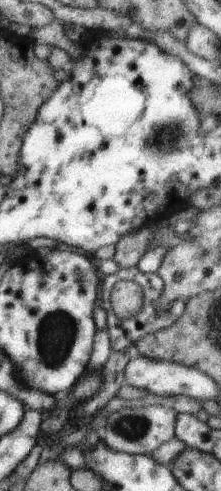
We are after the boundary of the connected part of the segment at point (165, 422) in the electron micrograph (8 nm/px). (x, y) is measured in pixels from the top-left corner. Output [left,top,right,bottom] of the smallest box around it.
[101,404,177,455]

